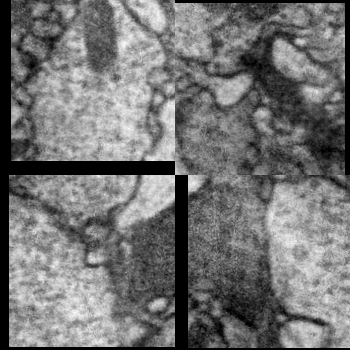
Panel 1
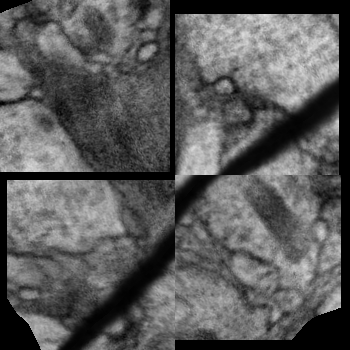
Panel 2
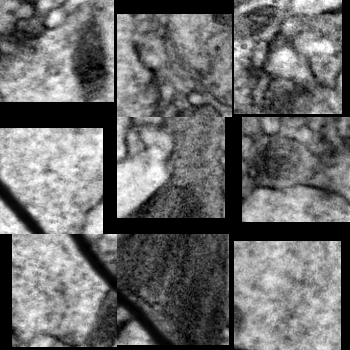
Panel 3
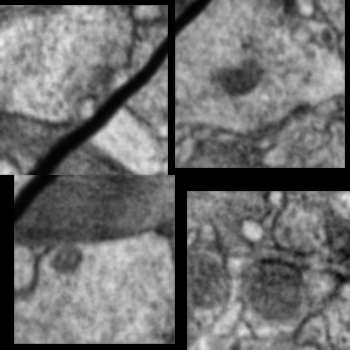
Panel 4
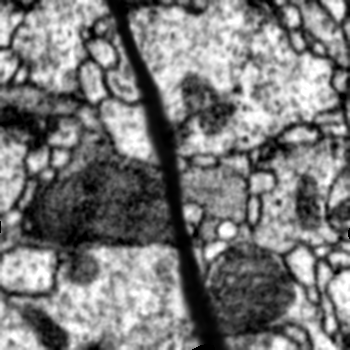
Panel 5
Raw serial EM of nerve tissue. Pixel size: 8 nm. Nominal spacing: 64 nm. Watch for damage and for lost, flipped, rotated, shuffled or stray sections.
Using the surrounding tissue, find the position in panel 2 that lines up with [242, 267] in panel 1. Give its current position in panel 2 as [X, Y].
[90, 120]

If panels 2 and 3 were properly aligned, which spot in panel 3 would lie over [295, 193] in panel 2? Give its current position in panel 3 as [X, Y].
[53, 57]

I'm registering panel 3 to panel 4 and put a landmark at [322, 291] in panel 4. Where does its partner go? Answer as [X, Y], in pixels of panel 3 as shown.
[288, 53]

